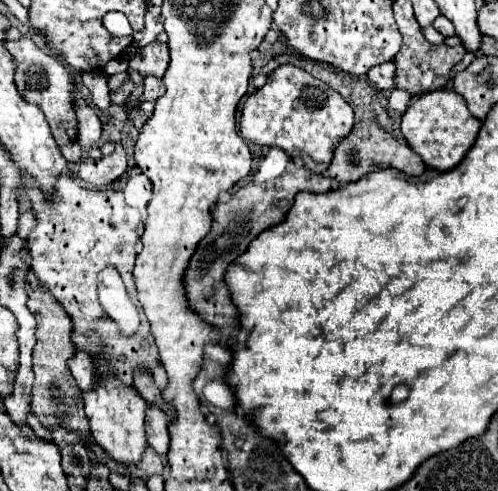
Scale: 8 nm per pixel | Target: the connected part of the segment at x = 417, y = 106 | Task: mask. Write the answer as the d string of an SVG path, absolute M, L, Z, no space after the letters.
M451 89L427 91L411 101L401 119L401 133L409 147L423 159L423 163L437 171L449 171L461 163L465 153L475 143L481 121L475 119L461 95Z

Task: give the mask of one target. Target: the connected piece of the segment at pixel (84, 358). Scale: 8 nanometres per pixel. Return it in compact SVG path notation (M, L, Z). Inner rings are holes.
M77 349L73 353L73 357L69 359L69 367L71 367L71 373L77 381L77 387L81 391L89 391L93 387L93 371L95 371L93 357L87 351Z

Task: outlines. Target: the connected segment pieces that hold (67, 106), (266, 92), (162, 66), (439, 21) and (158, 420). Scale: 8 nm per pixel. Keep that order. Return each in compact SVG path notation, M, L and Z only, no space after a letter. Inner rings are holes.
M21 37L21 39L15 39L15 41L5 41L5 49L13 57L15 85L19 89L19 93L23 95L23 99L37 105L43 111L59 147L73 143L77 139L77 115L75 115L73 97L71 97L73 83L71 83L71 75L65 69L65 65L57 57L49 55L45 49L37 47L33 43L33 39L29 39L29 37Z
M291 63L279 65L267 83L247 97L241 113L241 135L257 145L279 147L289 157L301 157L313 173L325 173L335 145L349 135L353 127L353 107L327 83L315 79L305 69Z
M153 41L147 47L137 49L137 55L129 61L129 67L139 71L143 77L147 75L163 77L167 65L169 65L169 47L167 43L159 43L159 41Z
M439 15L439 17L433 21L433 27L435 27L441 35L445 35L445 37L455 35L455 27L453 27L453 23L449 23L449 19L445 19L443 15Z
M147 407L147 417L145 417L145 433L147 433L147 443L165 459L167 449L169 449L169 433L167 433L167 415L163 411L157 411L157 407Z

